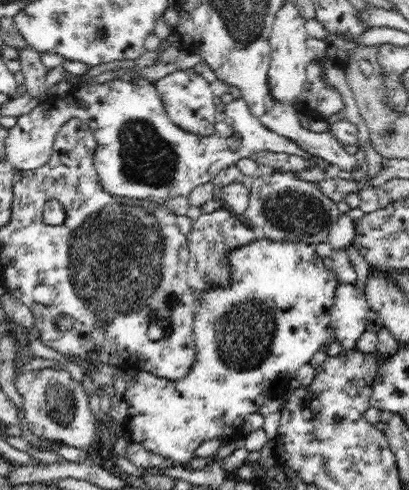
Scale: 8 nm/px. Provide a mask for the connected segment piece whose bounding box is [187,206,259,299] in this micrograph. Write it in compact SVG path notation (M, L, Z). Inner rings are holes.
M224 206L210 214L202 214L188 234L190 261L187 267L187 284L196 298L200 298L215 289L233 286L233 264L231 255L237 248L242 248L259 238L255 229L248 227L241 217L234 215Z

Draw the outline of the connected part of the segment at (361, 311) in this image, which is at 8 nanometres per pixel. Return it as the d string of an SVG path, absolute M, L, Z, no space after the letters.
M339 284L330 309L330 325L344 349L355 349L358 338L368 330L368 307L365 294L355 284Z

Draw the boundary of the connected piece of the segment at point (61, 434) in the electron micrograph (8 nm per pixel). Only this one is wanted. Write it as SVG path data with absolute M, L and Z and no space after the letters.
M40 369L15 380L17 391L24 397L24 418L32 434L70 448L88 450L96 443L98 423L94 418L84 387L65 370Z

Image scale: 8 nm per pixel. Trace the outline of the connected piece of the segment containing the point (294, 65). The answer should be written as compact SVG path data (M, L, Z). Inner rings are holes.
M289 1L278 10L272 34L270 36L271 57L268 66L268 90L270 96L282 104L294 105L305 91L307 82L306 68L316 58L314 52L306 47L308 34L304 29L304 20L295 7L296 3Z

